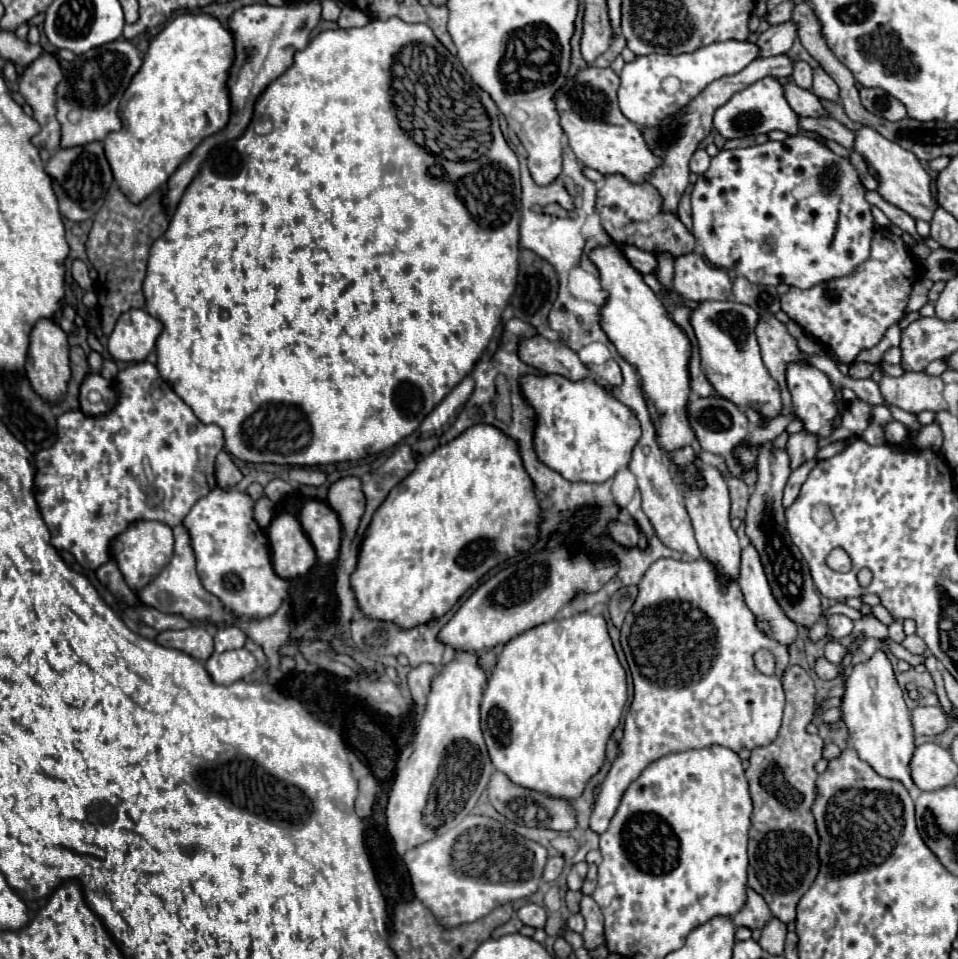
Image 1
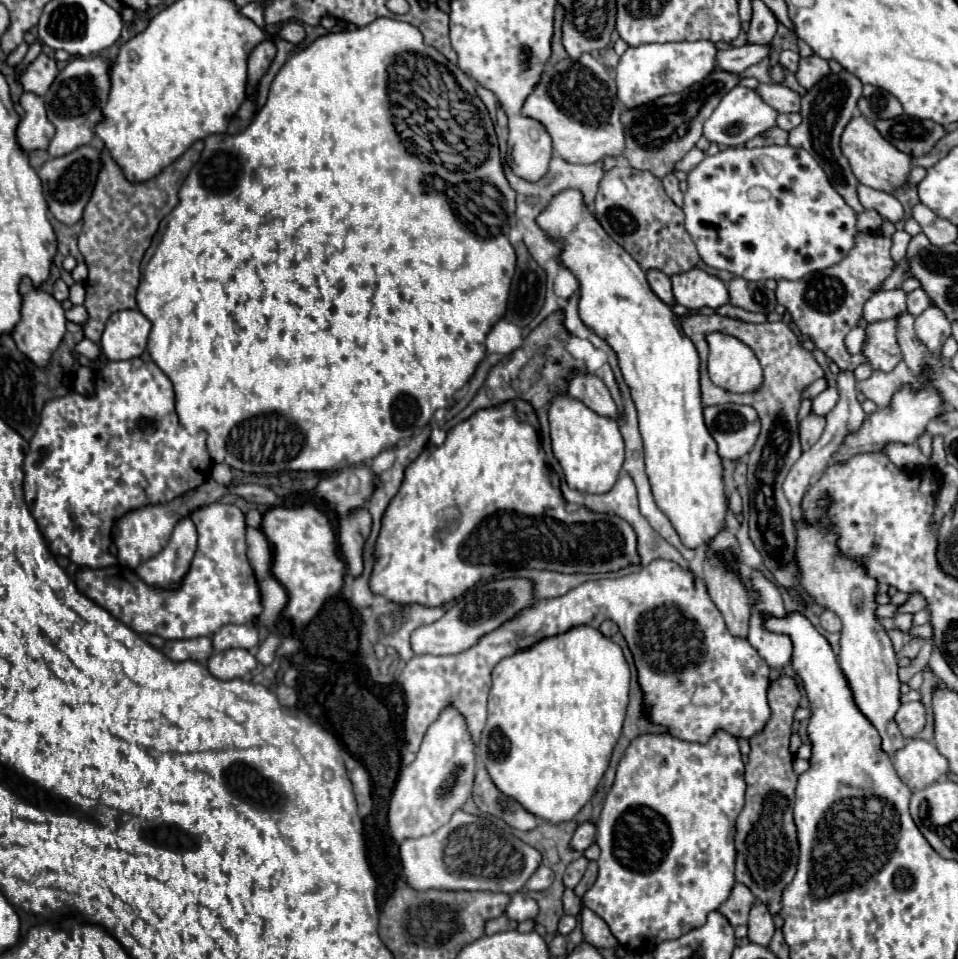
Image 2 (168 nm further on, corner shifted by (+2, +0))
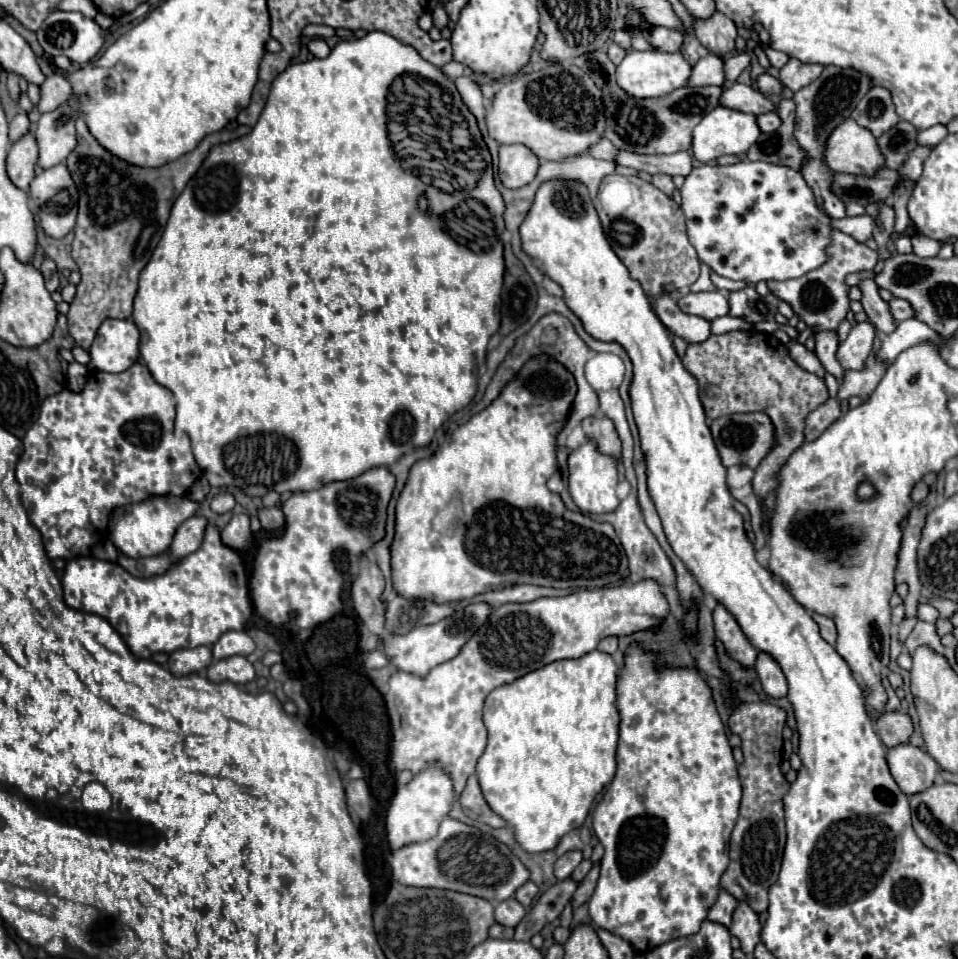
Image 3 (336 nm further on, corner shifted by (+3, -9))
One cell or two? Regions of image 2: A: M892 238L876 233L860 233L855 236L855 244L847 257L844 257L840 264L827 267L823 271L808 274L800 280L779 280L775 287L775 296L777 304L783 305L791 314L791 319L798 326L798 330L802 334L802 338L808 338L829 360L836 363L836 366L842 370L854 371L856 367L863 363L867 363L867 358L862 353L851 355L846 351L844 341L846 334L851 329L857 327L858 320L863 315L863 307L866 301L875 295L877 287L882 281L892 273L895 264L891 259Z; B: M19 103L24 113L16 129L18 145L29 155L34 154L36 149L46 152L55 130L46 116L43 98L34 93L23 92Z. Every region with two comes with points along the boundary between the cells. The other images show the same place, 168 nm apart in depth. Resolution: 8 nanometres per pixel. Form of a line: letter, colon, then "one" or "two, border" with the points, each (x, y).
A: one
B: one

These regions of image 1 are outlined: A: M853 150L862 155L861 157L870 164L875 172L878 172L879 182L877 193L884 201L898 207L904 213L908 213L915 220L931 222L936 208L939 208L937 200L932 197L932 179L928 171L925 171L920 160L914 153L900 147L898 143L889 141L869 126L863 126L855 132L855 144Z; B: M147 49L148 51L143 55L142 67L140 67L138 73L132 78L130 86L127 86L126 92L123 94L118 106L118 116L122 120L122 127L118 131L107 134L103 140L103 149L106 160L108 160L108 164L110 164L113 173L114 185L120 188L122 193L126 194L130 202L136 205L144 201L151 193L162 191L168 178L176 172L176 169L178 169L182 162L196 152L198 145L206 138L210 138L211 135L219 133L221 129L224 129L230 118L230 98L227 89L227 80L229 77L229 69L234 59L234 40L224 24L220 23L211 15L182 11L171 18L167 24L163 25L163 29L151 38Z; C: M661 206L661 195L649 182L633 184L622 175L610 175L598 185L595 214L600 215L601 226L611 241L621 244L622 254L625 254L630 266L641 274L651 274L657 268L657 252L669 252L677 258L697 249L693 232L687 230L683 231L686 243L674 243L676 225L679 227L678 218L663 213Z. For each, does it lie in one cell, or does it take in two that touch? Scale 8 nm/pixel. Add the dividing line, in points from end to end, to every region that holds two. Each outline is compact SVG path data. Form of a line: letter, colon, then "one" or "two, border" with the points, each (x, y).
A: one
B: one
C: two, border (621, 244), (634, 244), (654, 254)

